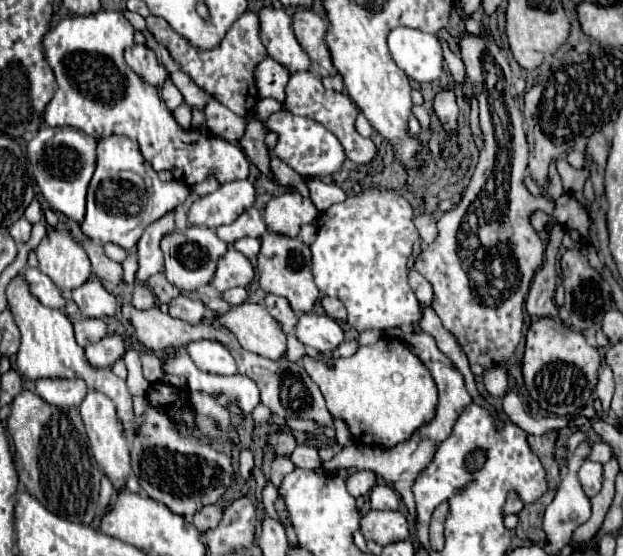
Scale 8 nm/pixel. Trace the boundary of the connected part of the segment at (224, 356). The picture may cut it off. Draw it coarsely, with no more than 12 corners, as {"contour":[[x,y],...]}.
{"contour":[[193,341],[187,353],[205,373],[235,375],[233,355],[219,341]]}

